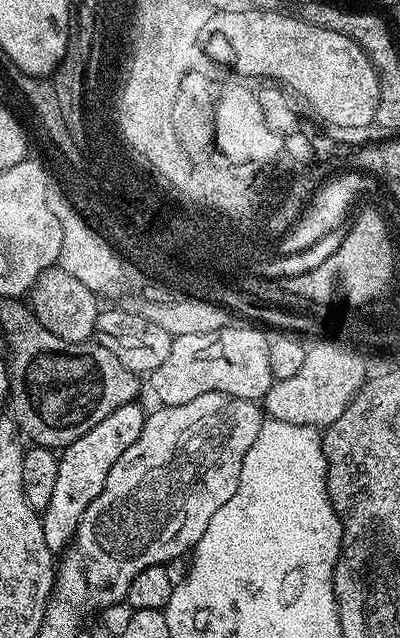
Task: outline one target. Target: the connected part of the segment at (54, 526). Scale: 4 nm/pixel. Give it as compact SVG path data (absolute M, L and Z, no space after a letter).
M141 403L125 404L104 422L96 422L88 434L76 438L67 448L61 449L58 458L58 469L56 470L56 486L52 490L52 502L40 513L42 518L42 529L44 530L44 542L48 542L48 550L56 554L65 553L70 547L76 530L80 526L80 518L84 518L84 510L96 502L100 490L104 490L104 482L108 482L108 470L116 466L120 454L140 438L140 430L144 430L147 409L141 408Z

